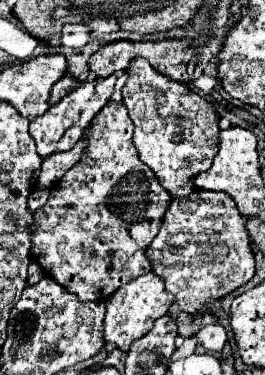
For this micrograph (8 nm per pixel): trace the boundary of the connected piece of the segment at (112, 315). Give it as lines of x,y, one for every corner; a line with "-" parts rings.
152,271
146,275
140,275
138,279
130,281
130,283
126,283
114,295
110,295
106,301
106,319
104,319
106,343
116,345
120,351
128,351
132,341
144,337
152,329
154,319
168,313
172,303
174,303
174,295
166,293
164,281
158,275
154,275

